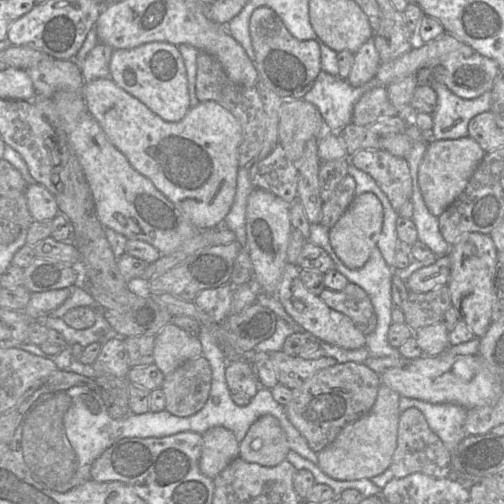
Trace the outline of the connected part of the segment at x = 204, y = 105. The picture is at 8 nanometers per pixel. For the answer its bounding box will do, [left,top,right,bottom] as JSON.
[82,78,242,229]

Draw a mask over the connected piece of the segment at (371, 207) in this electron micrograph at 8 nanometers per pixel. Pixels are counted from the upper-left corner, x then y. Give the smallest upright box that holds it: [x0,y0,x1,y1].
[328,192,383,269]

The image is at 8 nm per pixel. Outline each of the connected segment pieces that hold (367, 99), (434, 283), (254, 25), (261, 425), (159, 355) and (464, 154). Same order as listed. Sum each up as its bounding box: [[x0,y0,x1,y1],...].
[[351,87,400,126],[407,255,451,292],[249,7,321,98],[238,415,290,467],[153,323,202,376],[417,138,485,216]]

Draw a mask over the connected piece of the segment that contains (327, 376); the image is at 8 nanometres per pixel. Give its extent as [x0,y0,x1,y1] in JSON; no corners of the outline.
[286,363,381,453]

